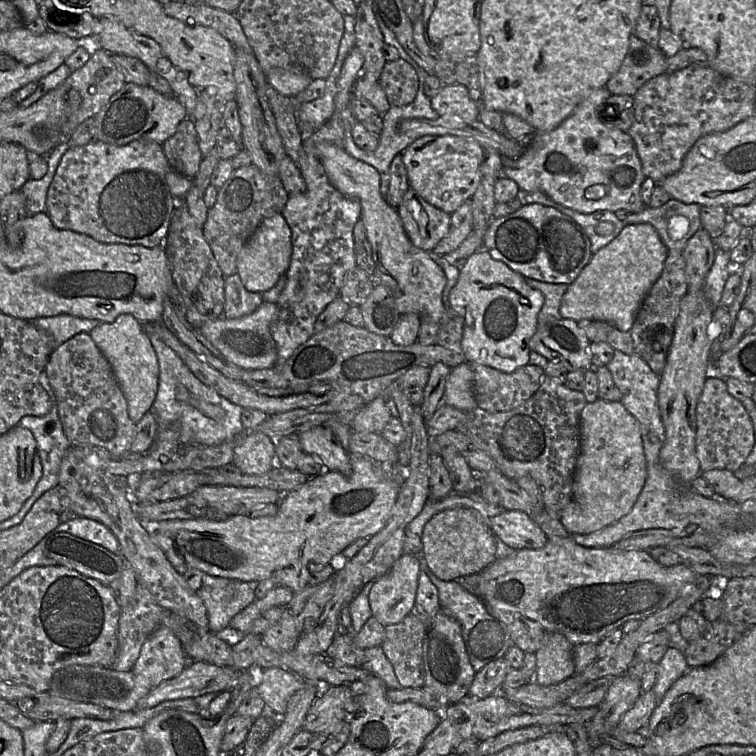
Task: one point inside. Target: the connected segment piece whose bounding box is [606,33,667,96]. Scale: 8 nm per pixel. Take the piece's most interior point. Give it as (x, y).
(642, 62)

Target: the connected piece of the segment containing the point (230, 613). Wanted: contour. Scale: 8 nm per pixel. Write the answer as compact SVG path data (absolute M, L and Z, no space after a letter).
M204 574L202 586L196 594L207 610L209 630L218 633L226 629L233 617L256 599L258 583Z

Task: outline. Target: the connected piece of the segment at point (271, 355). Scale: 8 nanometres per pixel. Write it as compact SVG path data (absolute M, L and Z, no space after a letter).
M263 302L253 313L237 319L221 315L214 319L205 319L197 327L200 334L218 349L229 361L245 370L270 369L277 362L277 347L271 334L271 325L279 317L276 303Z

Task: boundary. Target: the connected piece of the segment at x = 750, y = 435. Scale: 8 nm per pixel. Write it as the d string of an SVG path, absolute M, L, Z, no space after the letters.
M710 374L696 408L695 449L703 471L740 468L755 443L753 423L741 401L730 395L725 378Z

